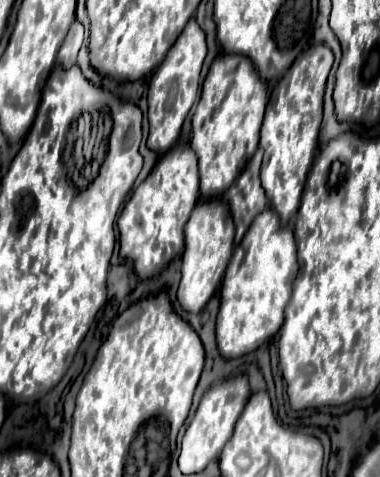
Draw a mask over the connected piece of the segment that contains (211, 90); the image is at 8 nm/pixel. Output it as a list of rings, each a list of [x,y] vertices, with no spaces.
[[[220,54],[214,58],[192,116],[190,144],[198,156],[202,196],[210,198],[214,194],[222,194],[242,172],[244,158],[250,160],[256,152],[268,100],[268,86],[258,76],[252,60],[238,54]]]

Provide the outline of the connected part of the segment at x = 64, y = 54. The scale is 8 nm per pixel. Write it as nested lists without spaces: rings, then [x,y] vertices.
[[[76,20],[76,22],[70,26],[70,30],[68,30],[68,34],[66,34],[66,40],[64,40],[64,44],[60,46],[60,50],[58,50],[56,62],[62,64],[64,68],[74,66],[74,64],[76,64],[76,54],[78,54],[80,46],[82,46],[82,40],[84,40],[84,26]]]

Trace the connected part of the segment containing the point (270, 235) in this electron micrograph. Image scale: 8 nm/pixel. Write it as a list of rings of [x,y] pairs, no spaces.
[[[264,208],[252,220],[246,236],[236,246],[222,280],[216,340],[224,358],[248,354],[278,332],[296,274],[298,262],[294,234],[288,226],[280,224],[280,218],[272,208]]]

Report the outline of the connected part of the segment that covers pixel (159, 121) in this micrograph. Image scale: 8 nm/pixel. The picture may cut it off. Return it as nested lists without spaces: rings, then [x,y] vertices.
[[[190,18],[184,32],[178,36],[174,46],[166,54],[166,60],[150,76],[150,84],[148,84],[148,120],[150,120],[148,148],[150,150],[164,154],[178,140],[182,122],[198,94],[198,86],[200,86],[198,80],[200,80],[204,56],[206,56],[206,34],[198,26],[196,18]]]

